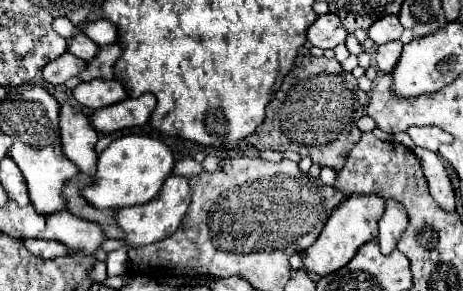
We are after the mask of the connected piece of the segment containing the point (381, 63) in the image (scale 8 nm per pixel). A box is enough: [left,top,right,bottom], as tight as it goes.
[375,41,403,73]

